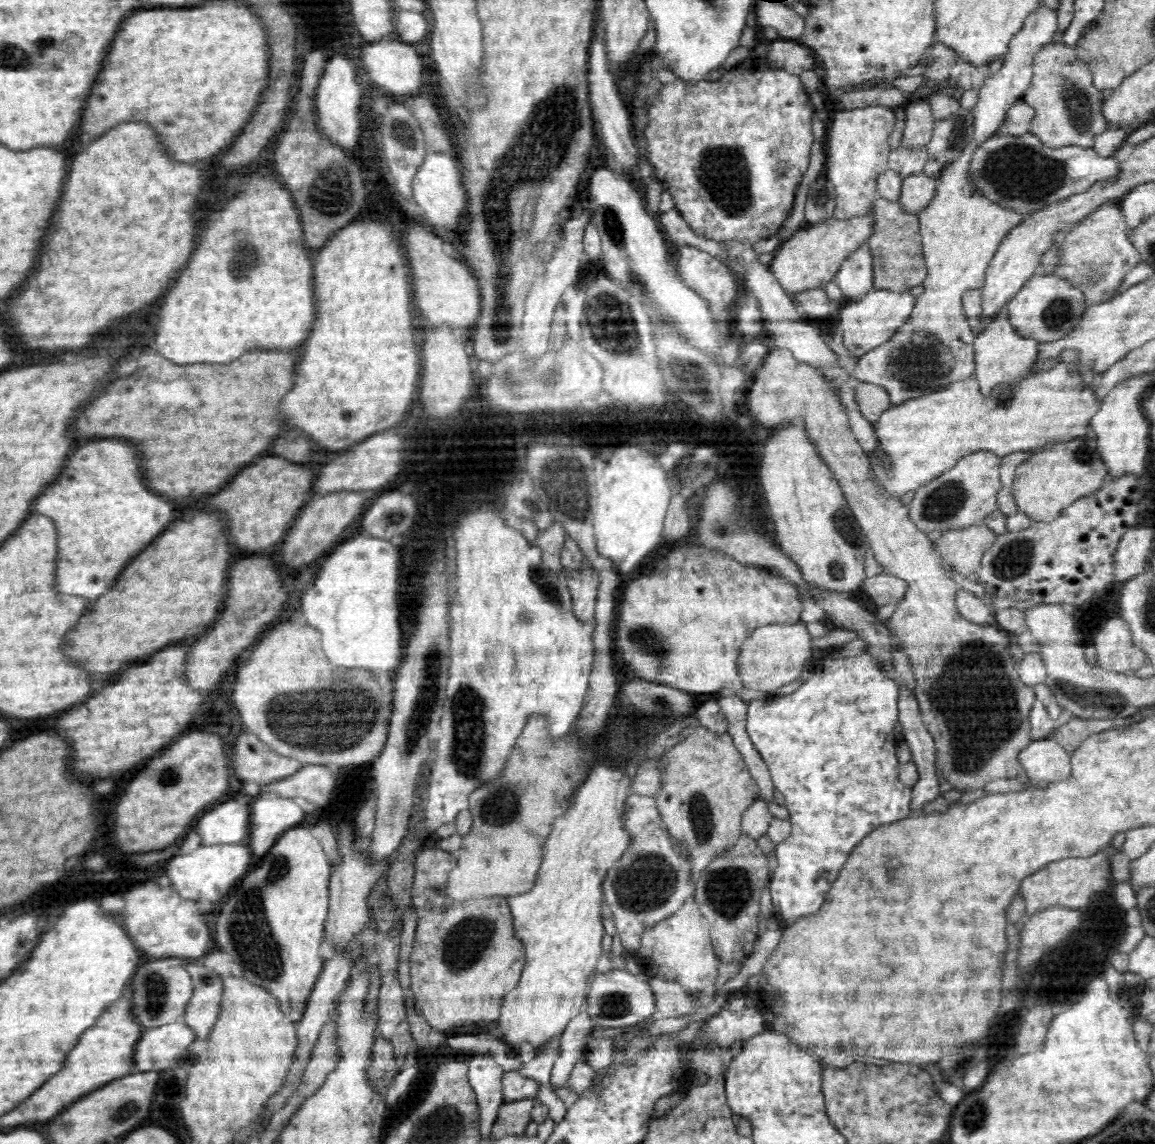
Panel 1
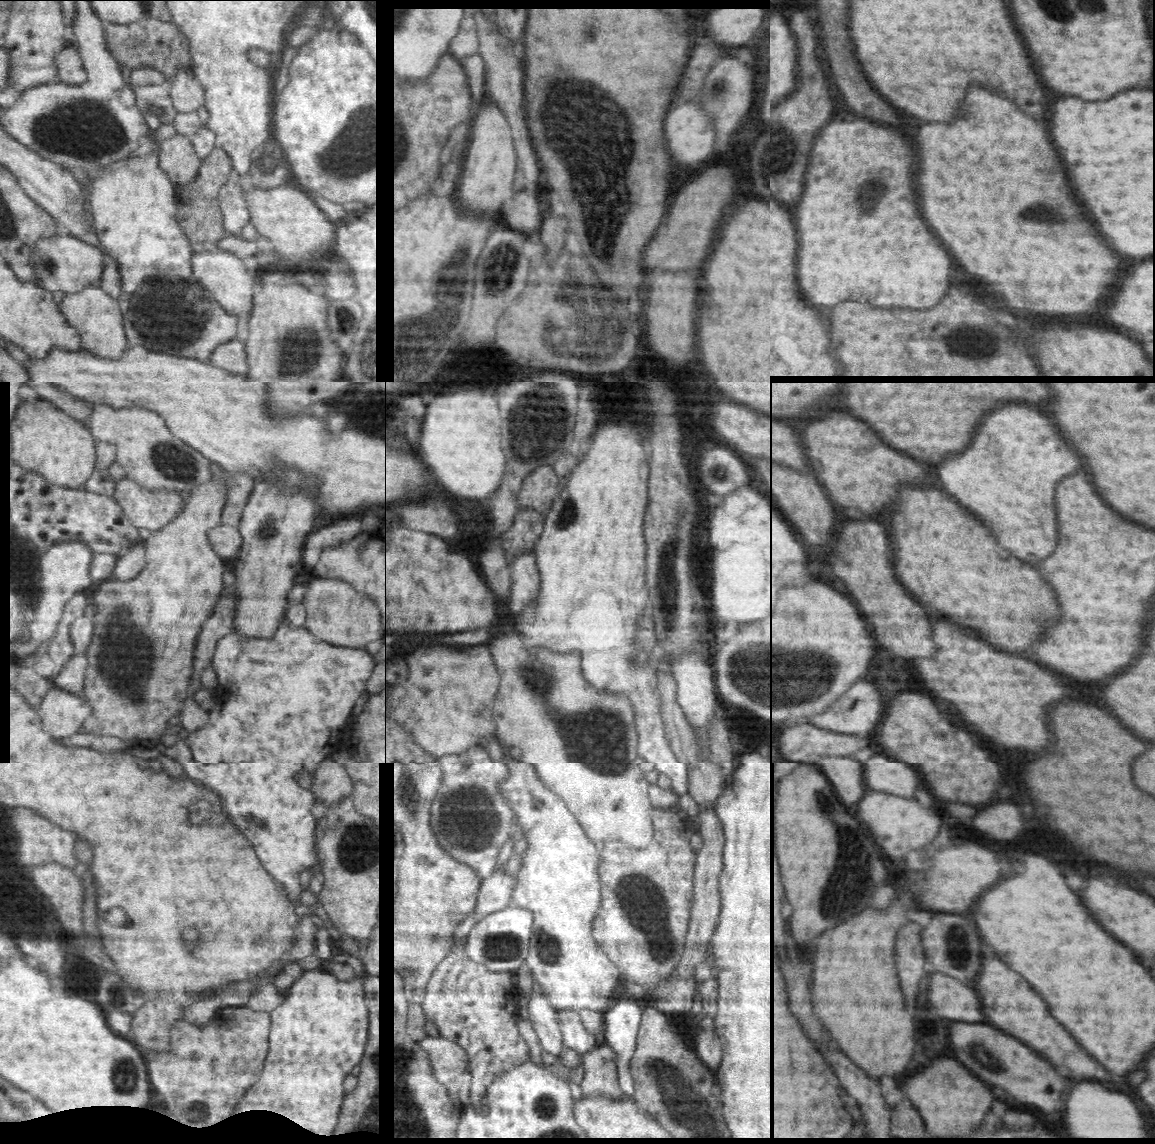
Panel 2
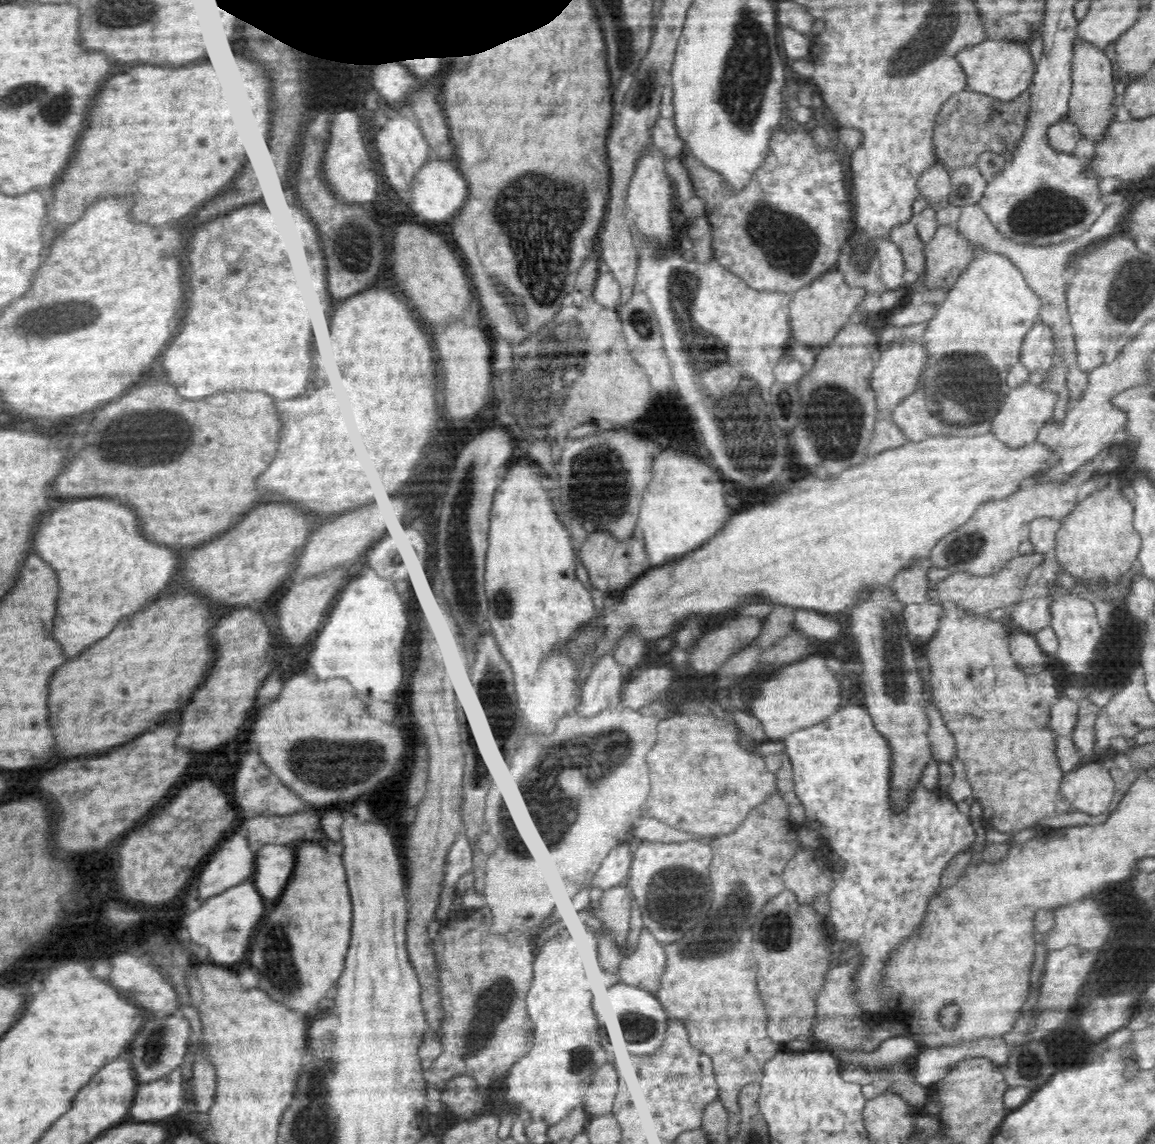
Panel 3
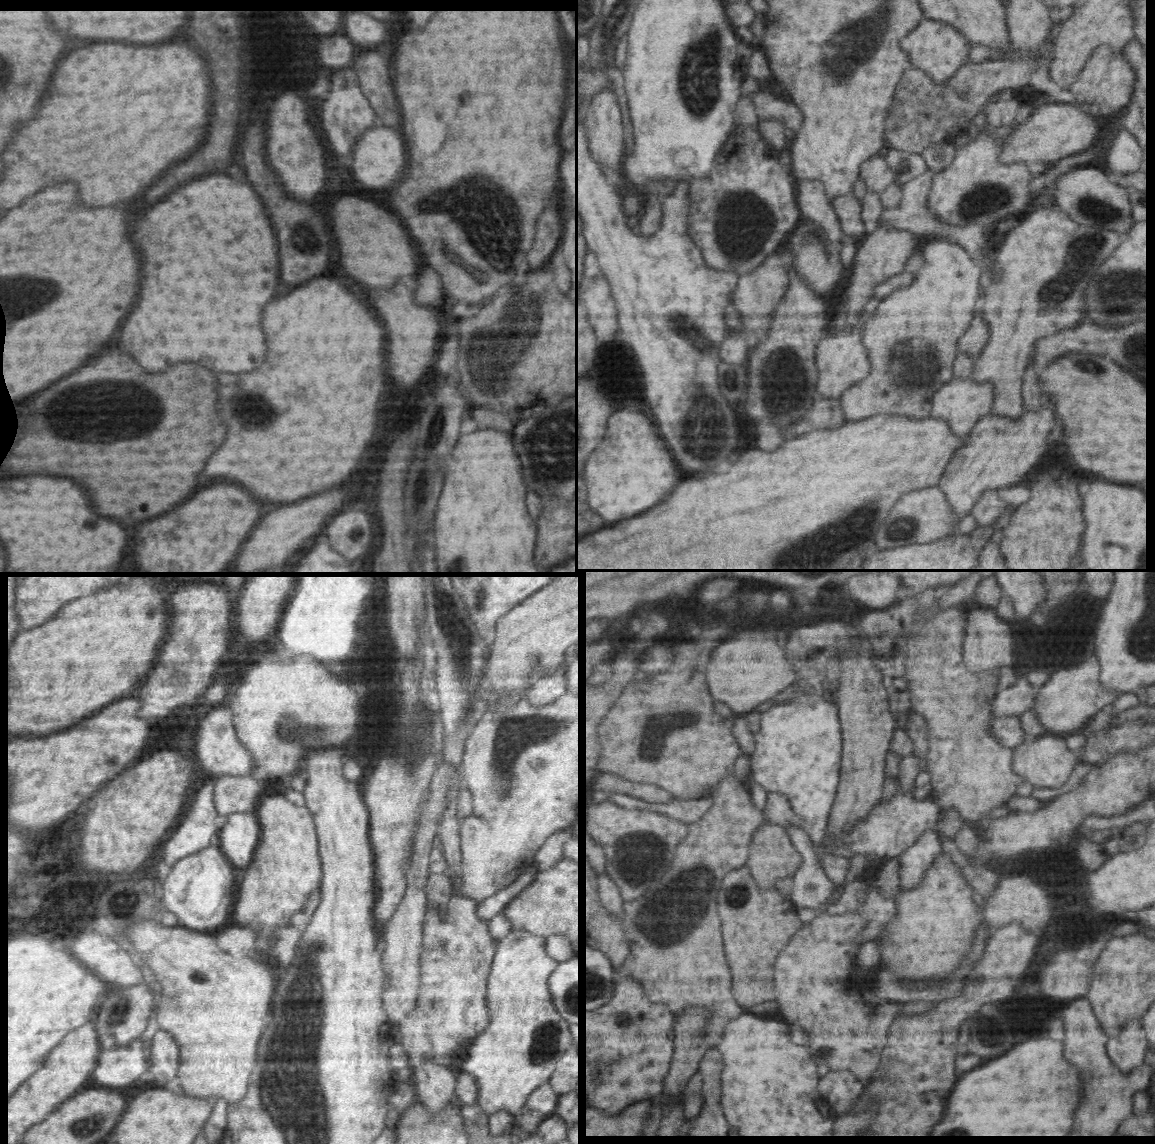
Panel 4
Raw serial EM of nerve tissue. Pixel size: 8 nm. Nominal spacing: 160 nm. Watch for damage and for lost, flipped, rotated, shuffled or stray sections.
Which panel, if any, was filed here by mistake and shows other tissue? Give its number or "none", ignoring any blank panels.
none

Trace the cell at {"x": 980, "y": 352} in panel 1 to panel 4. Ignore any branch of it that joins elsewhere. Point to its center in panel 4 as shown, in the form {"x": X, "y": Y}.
{"x": 964, "y": 399}

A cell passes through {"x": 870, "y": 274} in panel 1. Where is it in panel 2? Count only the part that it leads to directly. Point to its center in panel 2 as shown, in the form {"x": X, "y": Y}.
{"x": 234, "y": 213}

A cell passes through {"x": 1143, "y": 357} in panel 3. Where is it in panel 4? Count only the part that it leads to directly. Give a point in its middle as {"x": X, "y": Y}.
{"x": 999, "y": 452}

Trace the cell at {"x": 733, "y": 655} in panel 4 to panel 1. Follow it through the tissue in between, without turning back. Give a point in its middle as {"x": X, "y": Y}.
{"x": 776, "y": 654}

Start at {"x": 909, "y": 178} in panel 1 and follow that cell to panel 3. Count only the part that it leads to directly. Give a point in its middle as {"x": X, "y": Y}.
{"x": 949, "y": 254}

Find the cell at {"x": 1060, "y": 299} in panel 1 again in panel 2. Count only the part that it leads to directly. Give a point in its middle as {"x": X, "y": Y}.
{"x": 60, "y": 264}

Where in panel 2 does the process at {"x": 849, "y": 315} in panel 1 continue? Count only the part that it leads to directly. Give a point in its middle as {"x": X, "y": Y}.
{"x": 223, "y": 273}

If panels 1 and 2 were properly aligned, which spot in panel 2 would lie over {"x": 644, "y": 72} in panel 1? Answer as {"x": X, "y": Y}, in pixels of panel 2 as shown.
{"x": 465, "y": 32}

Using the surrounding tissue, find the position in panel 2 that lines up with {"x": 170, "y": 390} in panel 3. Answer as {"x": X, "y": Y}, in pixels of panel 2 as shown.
{"x": 955, "y": 300}

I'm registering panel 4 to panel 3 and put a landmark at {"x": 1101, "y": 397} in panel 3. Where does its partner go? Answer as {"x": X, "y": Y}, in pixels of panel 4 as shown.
{"x": 1050, "y": 371}

